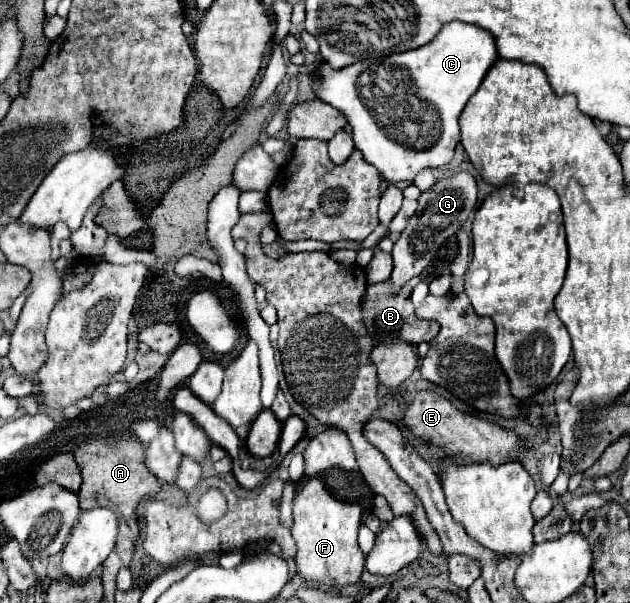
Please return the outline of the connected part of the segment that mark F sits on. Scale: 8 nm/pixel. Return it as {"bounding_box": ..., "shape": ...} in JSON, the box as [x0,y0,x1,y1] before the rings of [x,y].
{"bounding_box":[292,477,364,587],"shape":[[[306,477],[300,485],[300,491],[294,497],[292,505],[292,537],[296,541],[298,553],[296,553],[296,567],[298,573],[312,585],[324,585],[324,587],[344,587],[348,583],[360,583],[360,575],[364,569],[364,553],[358,547],[358,529],[363,520],[363,510],[357,503],[348,503],[334,499],[330,491],[324,487],[320,477]]]}

